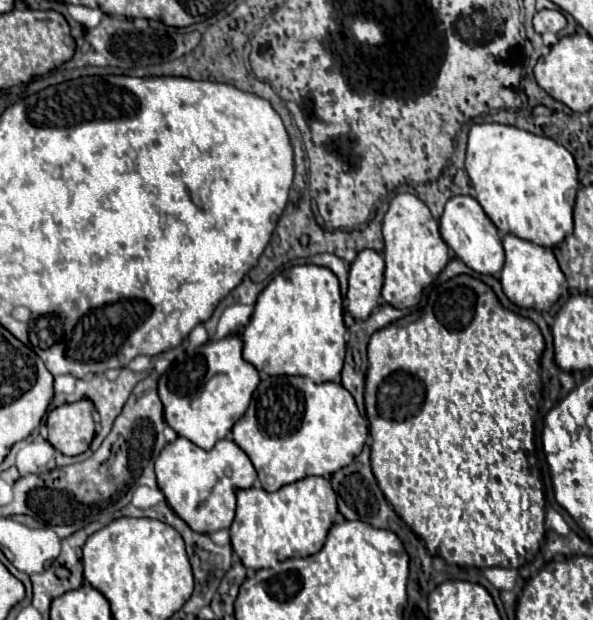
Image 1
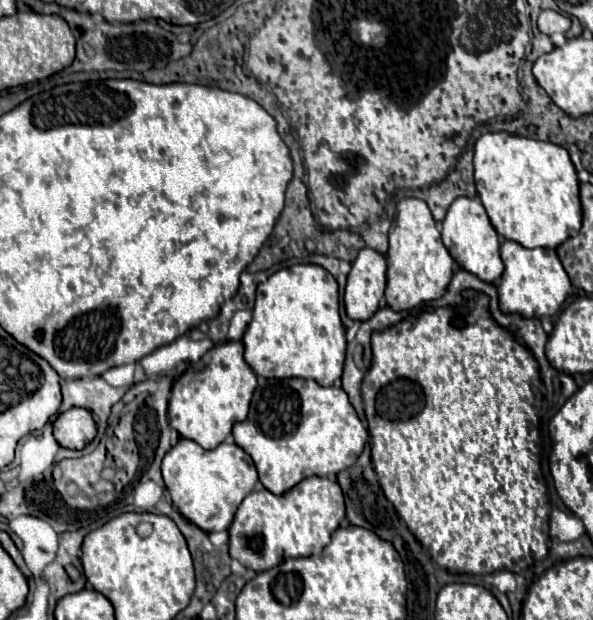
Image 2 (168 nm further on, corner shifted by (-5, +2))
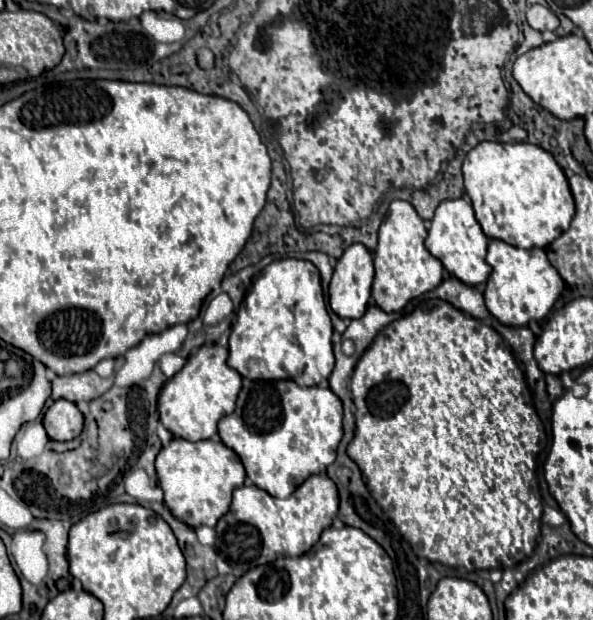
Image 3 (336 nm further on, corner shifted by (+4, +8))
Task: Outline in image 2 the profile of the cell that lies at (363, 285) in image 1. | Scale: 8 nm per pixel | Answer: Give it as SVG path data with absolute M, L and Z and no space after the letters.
M360 250L352 262L344 290L344 308L352 320L368 320L380 306L386 288L386 258L372 250Z

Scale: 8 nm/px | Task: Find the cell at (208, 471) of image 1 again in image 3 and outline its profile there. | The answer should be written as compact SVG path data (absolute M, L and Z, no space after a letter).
M173 438L157 454L155 470L167 508L175 518L191 528L215 526L229 510L231 492L245 482L245 468L239 456L219 440L189 442L183 438Z

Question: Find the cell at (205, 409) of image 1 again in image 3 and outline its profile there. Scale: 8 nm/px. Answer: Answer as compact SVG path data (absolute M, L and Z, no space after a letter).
M219 344L201 346L181 372L177 372L159 394L159 416L163 426L179 438L199 442L217 434L217 422L235 410L235 400L241 390L241 374L227 366L229 350Z

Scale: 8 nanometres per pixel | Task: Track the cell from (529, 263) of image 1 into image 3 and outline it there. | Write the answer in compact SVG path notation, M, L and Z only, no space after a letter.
M501 240L489 242L487 264L493 268L485 288L487 310L505 326L525 326L529 320L541 320L549 314L555 300L563 292L563 278L547 260L541 248L515 248Z

